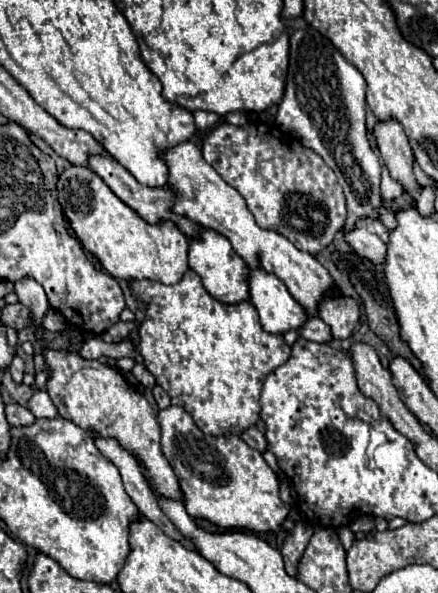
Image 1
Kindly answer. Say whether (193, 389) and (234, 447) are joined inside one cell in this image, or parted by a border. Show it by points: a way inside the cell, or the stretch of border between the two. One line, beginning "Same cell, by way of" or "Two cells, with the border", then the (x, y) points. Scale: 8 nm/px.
Two cells, with the border (172, 405), (184, 408), (191, 414), (195, 424), (207, 434), (212, 434), (213, 436), (232, 434), (241, 437)

